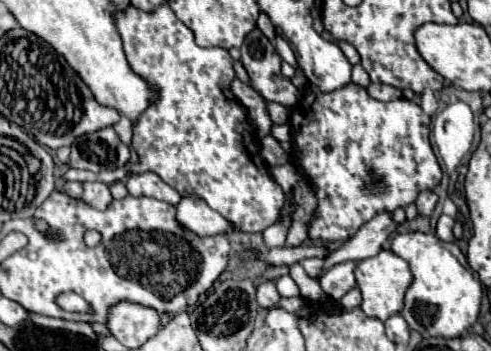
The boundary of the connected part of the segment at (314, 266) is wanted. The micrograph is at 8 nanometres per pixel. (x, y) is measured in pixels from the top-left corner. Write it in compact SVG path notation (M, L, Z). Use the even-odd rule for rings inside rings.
M303 259L303 261L299 261L301 263L301 267L311 275L311 277L319 277L319 271L321 271L321 265L323 265L323 261L321 259Z

